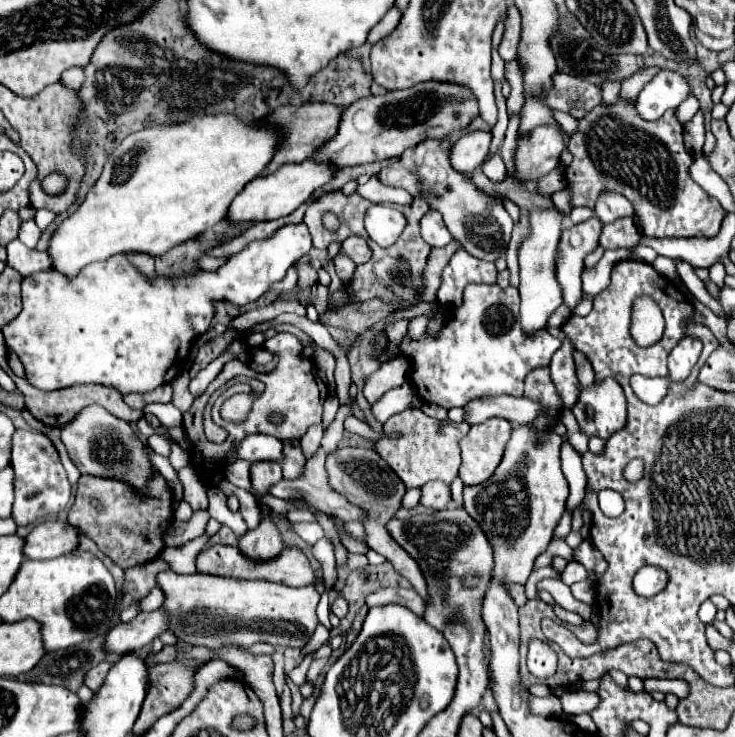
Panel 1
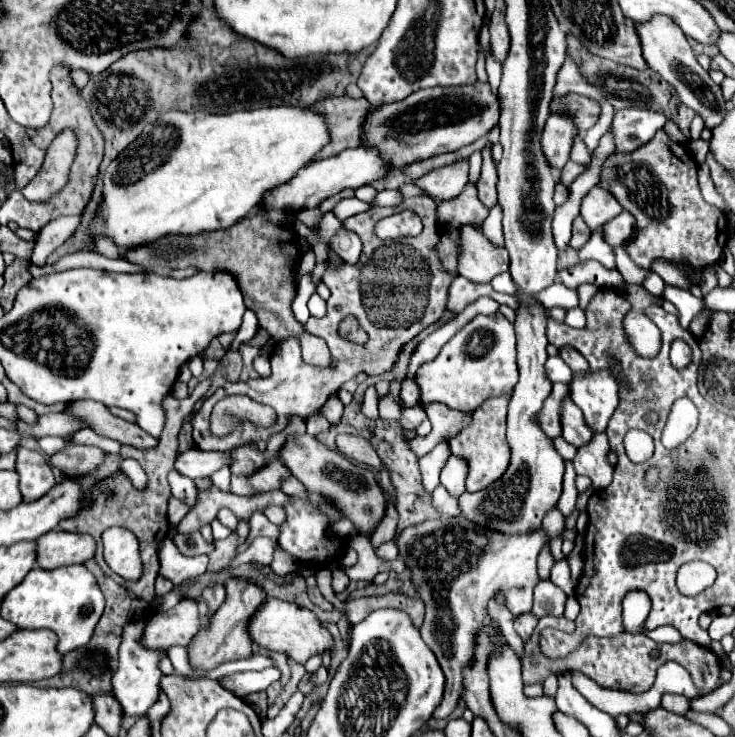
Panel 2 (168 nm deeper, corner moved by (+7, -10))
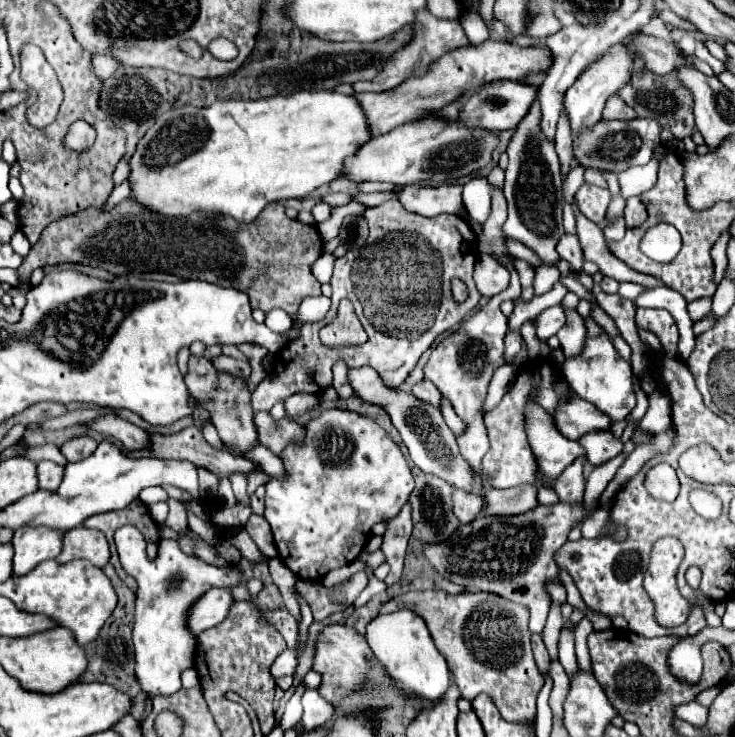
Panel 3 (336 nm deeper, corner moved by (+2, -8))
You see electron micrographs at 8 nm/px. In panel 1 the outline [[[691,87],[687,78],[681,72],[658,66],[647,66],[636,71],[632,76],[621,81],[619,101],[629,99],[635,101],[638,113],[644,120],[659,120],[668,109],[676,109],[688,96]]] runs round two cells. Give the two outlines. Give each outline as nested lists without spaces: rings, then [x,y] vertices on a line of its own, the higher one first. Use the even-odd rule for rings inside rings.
[[[647,66],[636,71],[632,76],[621,81],[621,90],[619,94],[619,101],[629,99],[635,101],[640,91],[648,84],[654,76],[660,72],[661,67]]]
[[[663,68],[635,99],[638,113],[644,120],[659,120],[668,109],[676,109],[688,96],[691,87],[681,72]]]

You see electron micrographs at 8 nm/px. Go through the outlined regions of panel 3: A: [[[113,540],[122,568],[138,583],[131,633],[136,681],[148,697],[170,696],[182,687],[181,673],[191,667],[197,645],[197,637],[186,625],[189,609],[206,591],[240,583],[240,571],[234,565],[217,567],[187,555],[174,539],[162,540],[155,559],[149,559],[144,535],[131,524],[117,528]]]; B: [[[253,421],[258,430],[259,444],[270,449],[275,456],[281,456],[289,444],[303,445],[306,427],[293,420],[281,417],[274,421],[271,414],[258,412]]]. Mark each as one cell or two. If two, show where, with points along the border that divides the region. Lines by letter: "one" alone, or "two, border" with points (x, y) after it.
A: one
B: one

